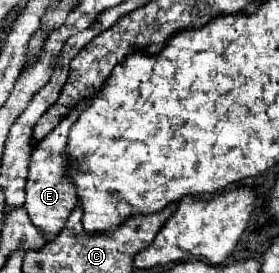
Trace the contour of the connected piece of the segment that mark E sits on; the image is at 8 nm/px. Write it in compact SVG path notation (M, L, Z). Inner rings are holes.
M86 98L84 102L74 106L72 112L68 116L64 116L52 132L48 132L48 136L36 146L36 150L32 154L28 182L26 182L24 208L28 210L32 224L46 234L46 240L52 240L64 228L66 218L70 216L72 208L76 206L76 186L72 186L72 182L68 182L70 172L72 172L72 170L68 170L68 166L72 166L72 162L68 162L68 158L64 158L64 146L68 144L68 134L70 134L72 122L76 122L76 118L80 116L80 110L86 110L90 104L92 104L92 98Z

